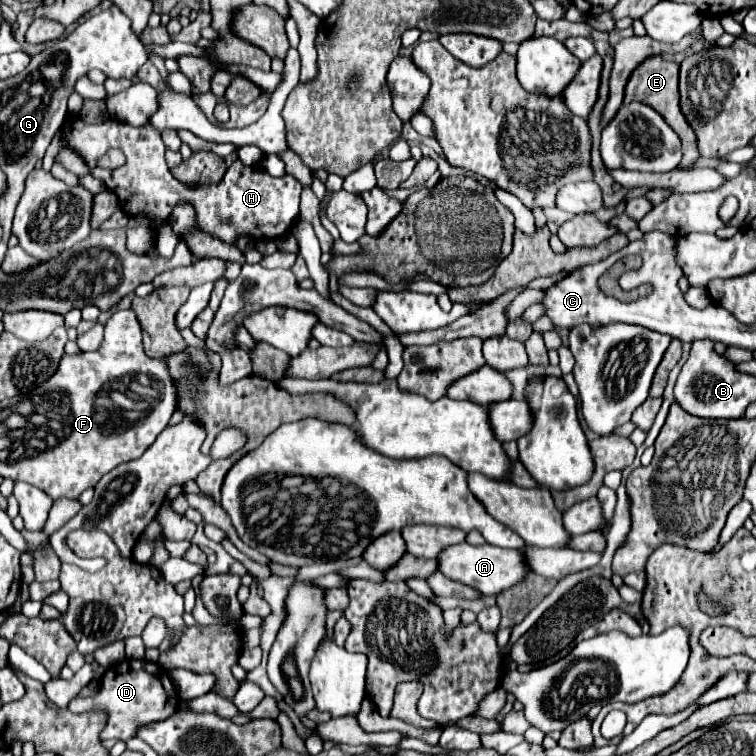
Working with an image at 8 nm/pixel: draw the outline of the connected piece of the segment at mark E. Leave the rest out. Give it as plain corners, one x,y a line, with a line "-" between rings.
650,56
646,62
642,62
630,76
628,84
626,84
626,96
624,96
624,104
630,102
642,102
642,104
650,104
664,120
666,124
670,124
670,128
674,128
674,132
680,136
682,140
682,160
678,164
680,170
684,168
692,168
696,166
696,162
700,160
700,152
698,152
698,142
694,138
694,132
690,130
688,120
682,116
682,108
680,108
680,90
678,90
678,70
680,66
676,62
668,62
662,56

